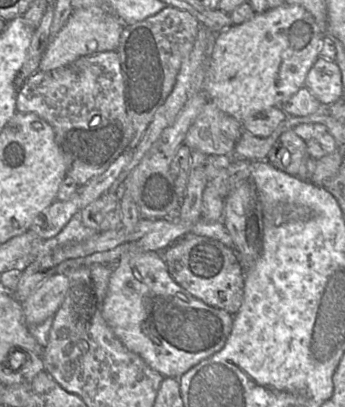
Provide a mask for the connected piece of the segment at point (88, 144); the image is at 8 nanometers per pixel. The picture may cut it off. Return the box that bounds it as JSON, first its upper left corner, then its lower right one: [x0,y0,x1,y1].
[16,51,133,186]

